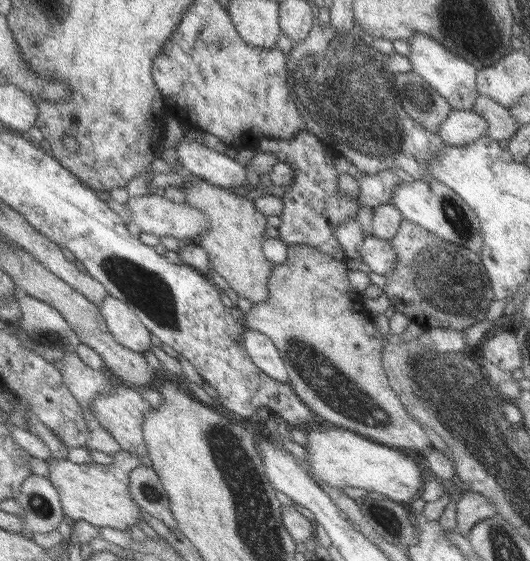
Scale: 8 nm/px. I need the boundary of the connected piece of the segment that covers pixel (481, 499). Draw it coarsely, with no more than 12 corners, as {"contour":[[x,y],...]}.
{"contour":[[467,490],[455,503],[453,532],[467,538],[471,527],[496,515],[492,502]]}

